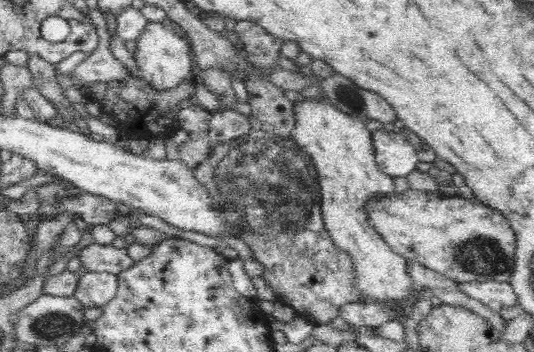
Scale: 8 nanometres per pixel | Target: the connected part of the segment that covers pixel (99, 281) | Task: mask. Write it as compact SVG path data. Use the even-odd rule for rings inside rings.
M86 270L76 286L74 298L85 309L102 308L115 299L118 291L118 278L114 273L96 273Z

